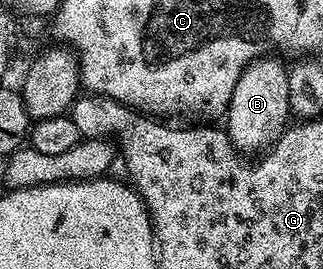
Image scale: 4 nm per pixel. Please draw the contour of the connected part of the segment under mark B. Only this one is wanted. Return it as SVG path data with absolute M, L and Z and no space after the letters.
M262 58L248 64L235 82L235 90L231 94L229 111L227 113L227 131L229 141L237 147L238 152L261 154L272 148L273 143L280 138L291 120L287 86L289 85L289 68L281 65L280 59Z

